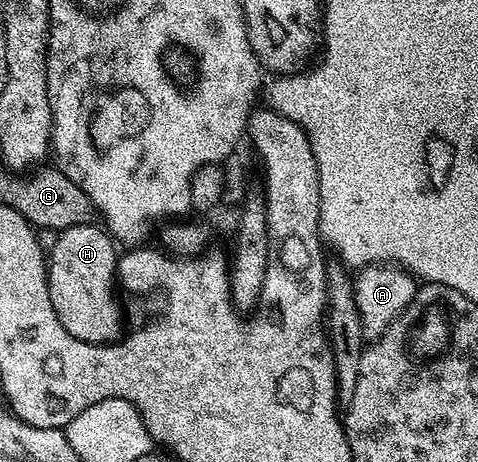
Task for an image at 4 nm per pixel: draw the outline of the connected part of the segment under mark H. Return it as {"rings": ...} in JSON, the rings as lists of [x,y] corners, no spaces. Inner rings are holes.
{"rings":[[[94,223],[65,228],[54,240],[46,263],[53,313],[73,338],[88,344],[114,343],[120,337],[123,320],[114,292],[119,257],[116,243],[106,229]]]}

